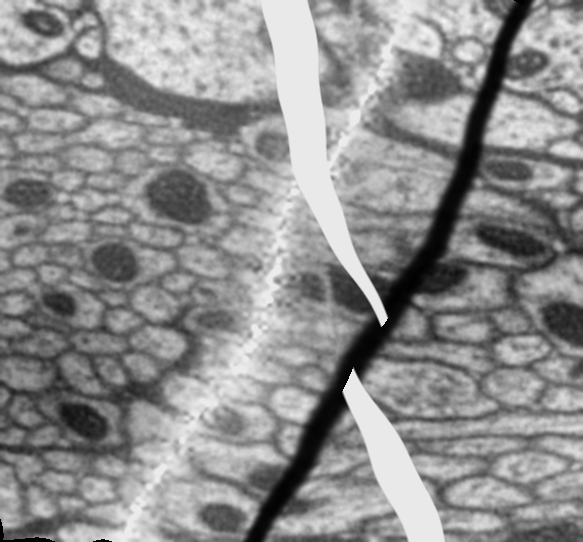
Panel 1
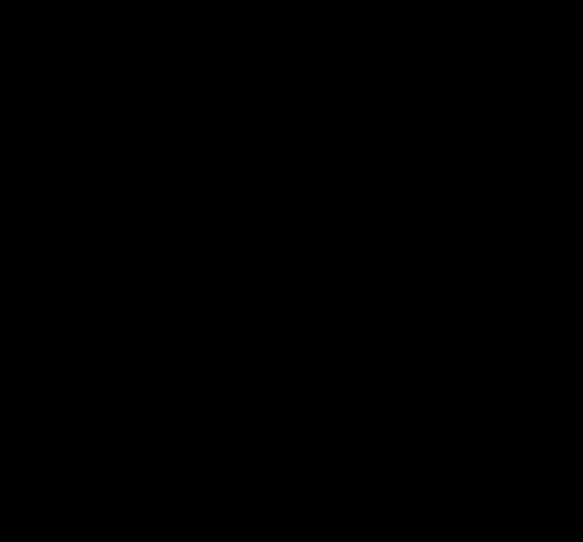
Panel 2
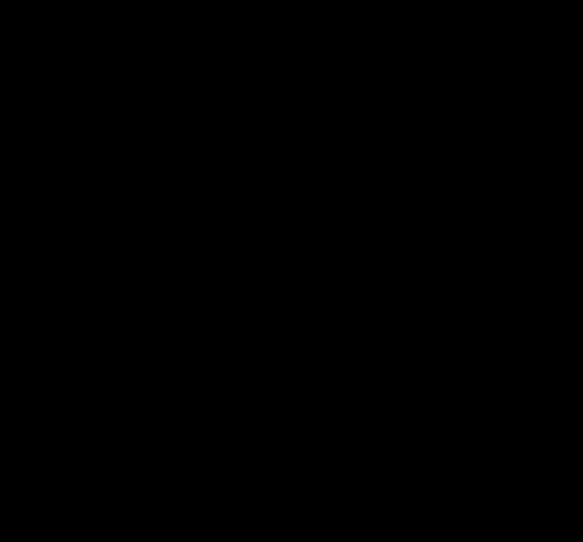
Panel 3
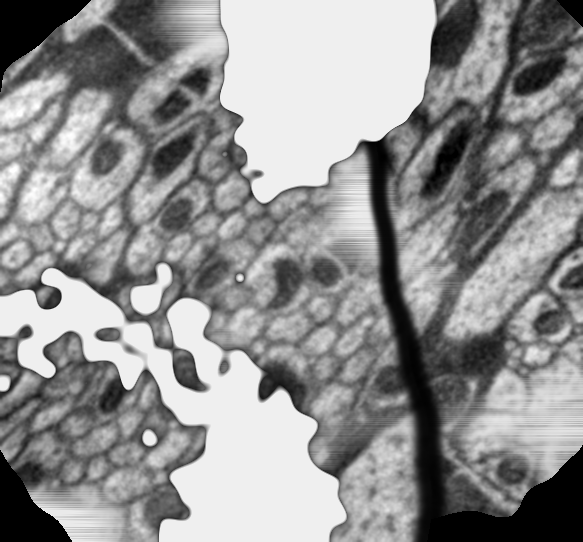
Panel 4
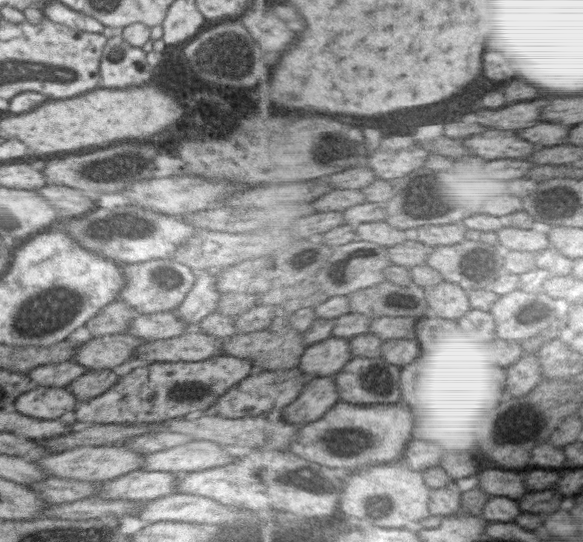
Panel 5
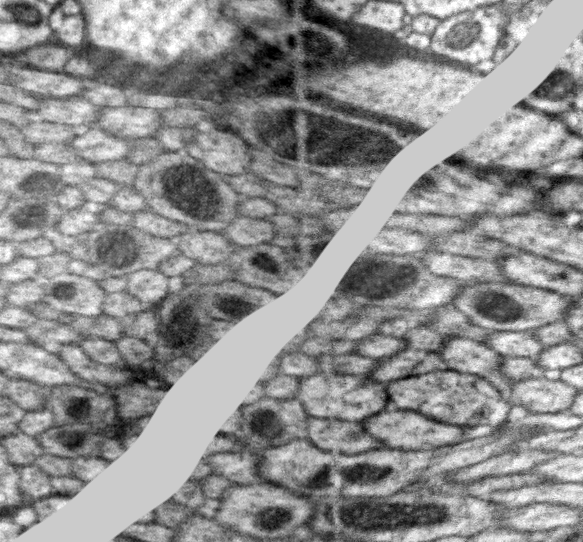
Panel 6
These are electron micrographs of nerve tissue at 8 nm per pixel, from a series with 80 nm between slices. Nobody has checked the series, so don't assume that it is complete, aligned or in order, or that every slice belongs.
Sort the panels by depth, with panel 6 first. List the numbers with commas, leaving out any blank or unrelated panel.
6, 1, 4, 5

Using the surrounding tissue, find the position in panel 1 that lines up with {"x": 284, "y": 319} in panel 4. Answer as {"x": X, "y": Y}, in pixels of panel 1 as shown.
{"x": 231, "y": 247}

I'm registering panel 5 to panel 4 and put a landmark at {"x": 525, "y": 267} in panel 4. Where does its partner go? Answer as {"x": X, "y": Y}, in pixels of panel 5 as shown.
{"x": 97, "y": 110}

